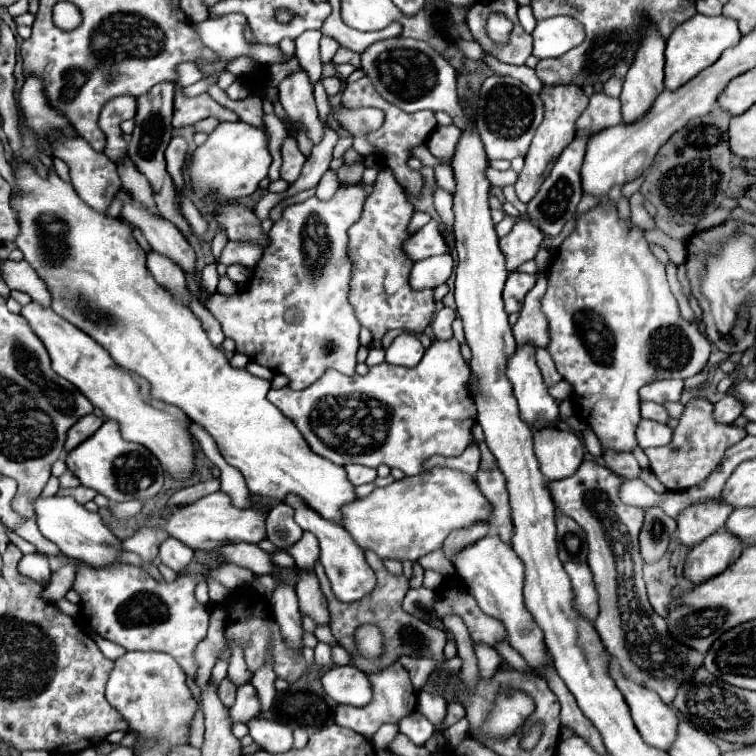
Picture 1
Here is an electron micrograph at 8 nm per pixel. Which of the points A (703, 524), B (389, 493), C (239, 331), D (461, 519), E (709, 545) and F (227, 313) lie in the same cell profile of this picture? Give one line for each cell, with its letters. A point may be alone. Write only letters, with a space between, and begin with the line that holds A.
A
B D
C F
E

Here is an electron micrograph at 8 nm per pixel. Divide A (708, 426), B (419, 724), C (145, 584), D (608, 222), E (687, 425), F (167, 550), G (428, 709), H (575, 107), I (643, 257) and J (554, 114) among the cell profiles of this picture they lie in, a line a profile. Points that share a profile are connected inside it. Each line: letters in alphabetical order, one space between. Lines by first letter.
A E
B
C
D I
F
G
H J

